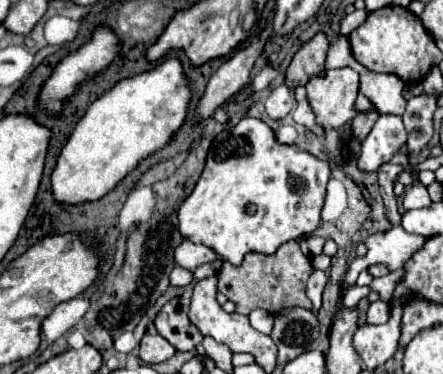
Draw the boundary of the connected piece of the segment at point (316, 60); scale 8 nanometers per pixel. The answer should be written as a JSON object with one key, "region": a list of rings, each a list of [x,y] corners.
{"region":[[[318,32],[312,40],[308,40],[294,54],[294,58],[286,70],[284,84],[288,88],[296,88],[296,86],[306,86],[308,78],[312,78],[312,76],[324,76],[326,52],[328,52],[328,40],[322,32]]]}

